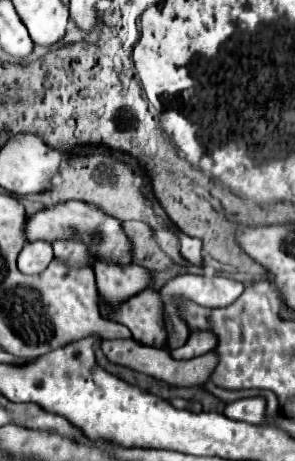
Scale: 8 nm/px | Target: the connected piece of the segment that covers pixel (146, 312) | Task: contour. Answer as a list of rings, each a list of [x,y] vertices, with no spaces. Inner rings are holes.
[[[141,290],[133,298],[113,306],[107,318],[125,324],[131,330],[133,338],[137,338],[137,342],[145,346],[167,346],[163,302],[157,290]]]

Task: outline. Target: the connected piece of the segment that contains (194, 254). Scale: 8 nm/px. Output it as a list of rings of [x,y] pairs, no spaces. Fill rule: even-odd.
[[[179,234],[181,240],[181,254],[185,260],[189,260],[191,264],[201,264],[201,240],[199,238],[191,238],[187,234]]]

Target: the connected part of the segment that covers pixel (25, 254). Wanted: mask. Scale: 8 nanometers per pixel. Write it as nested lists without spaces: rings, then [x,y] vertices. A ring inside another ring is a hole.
[[[25,242],[19,252],[17,264],[23,274],[39,274],[53,260],[53,250],[49,242]]]

